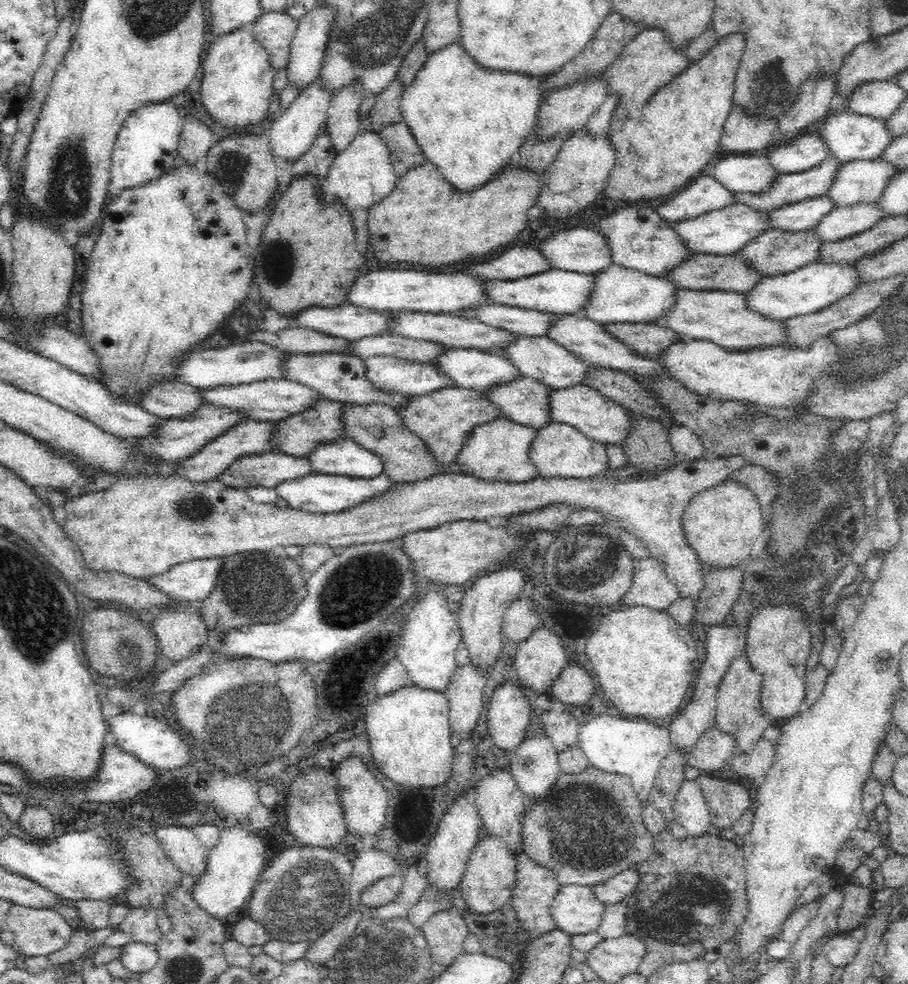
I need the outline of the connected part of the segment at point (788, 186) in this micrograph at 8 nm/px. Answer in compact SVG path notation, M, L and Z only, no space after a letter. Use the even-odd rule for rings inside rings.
M832 155L804 172L787 175L782 173L771 191L759 195L737 193L737 202L773 211L787 204L825 195L834 184L842 163L844 162Z

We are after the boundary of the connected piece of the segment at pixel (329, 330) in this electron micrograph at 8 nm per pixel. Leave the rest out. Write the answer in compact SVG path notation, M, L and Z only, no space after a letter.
M349 303L332 309L311 306L310 309L304 309L298 317L287 319L289 319L290 322L293 322L293 327L304 327L319 331L323 334L335 335L338 338L350 339L354 342L366 337L390 334L392 330L396 330L396 324L398 324L397 312L386 309L370 310Z

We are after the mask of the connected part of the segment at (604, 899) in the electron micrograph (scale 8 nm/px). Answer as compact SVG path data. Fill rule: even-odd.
M633 867L621 870L608 880L594 886L596 899L606 905L614 905L625 901L637 889L639 872Z

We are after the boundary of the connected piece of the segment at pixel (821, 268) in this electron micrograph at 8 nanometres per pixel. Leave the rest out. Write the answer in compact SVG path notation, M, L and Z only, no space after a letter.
M853 259L852 263L814 261L790 273L764 276L760 284L747 296L751 300L752 308L770 318L791 319L816 313L835 305L842 298L848 298L848 294L852 294L858 285L864 284L864 278L860 275L860 265L859 259Z

